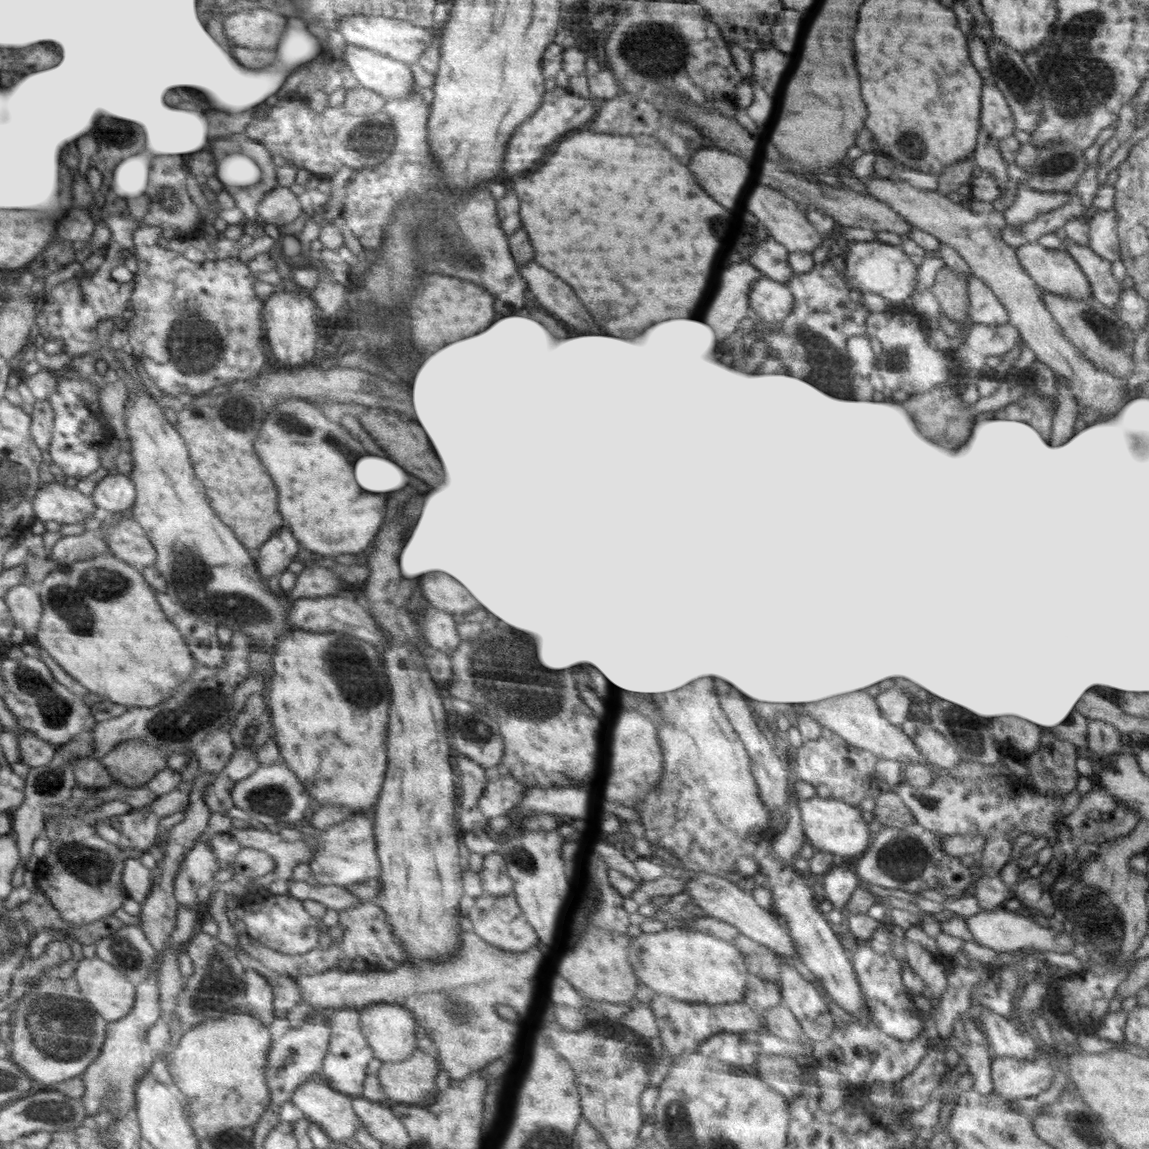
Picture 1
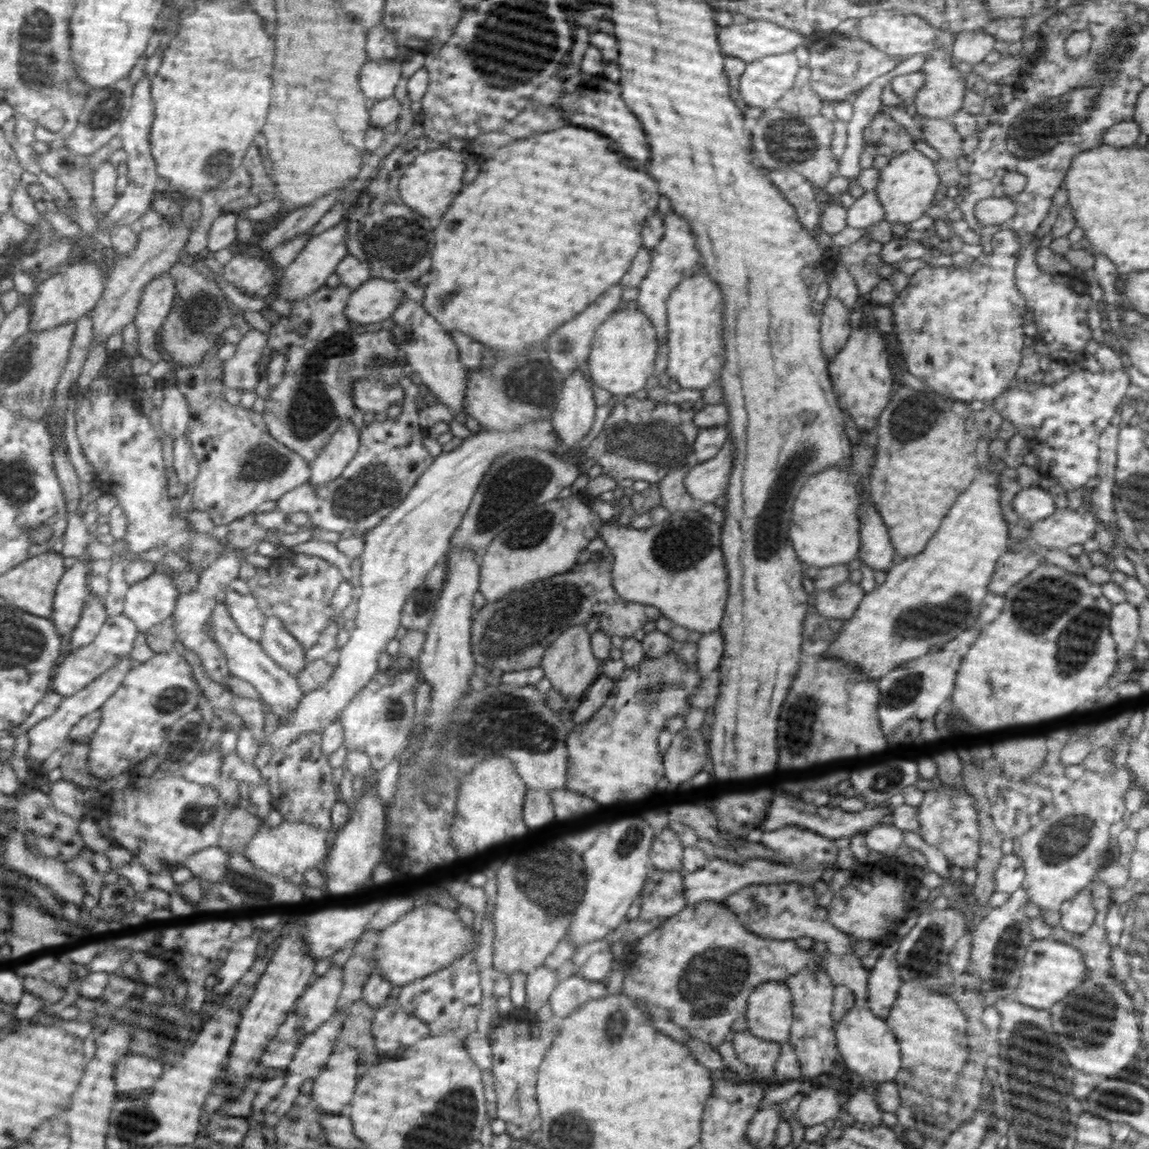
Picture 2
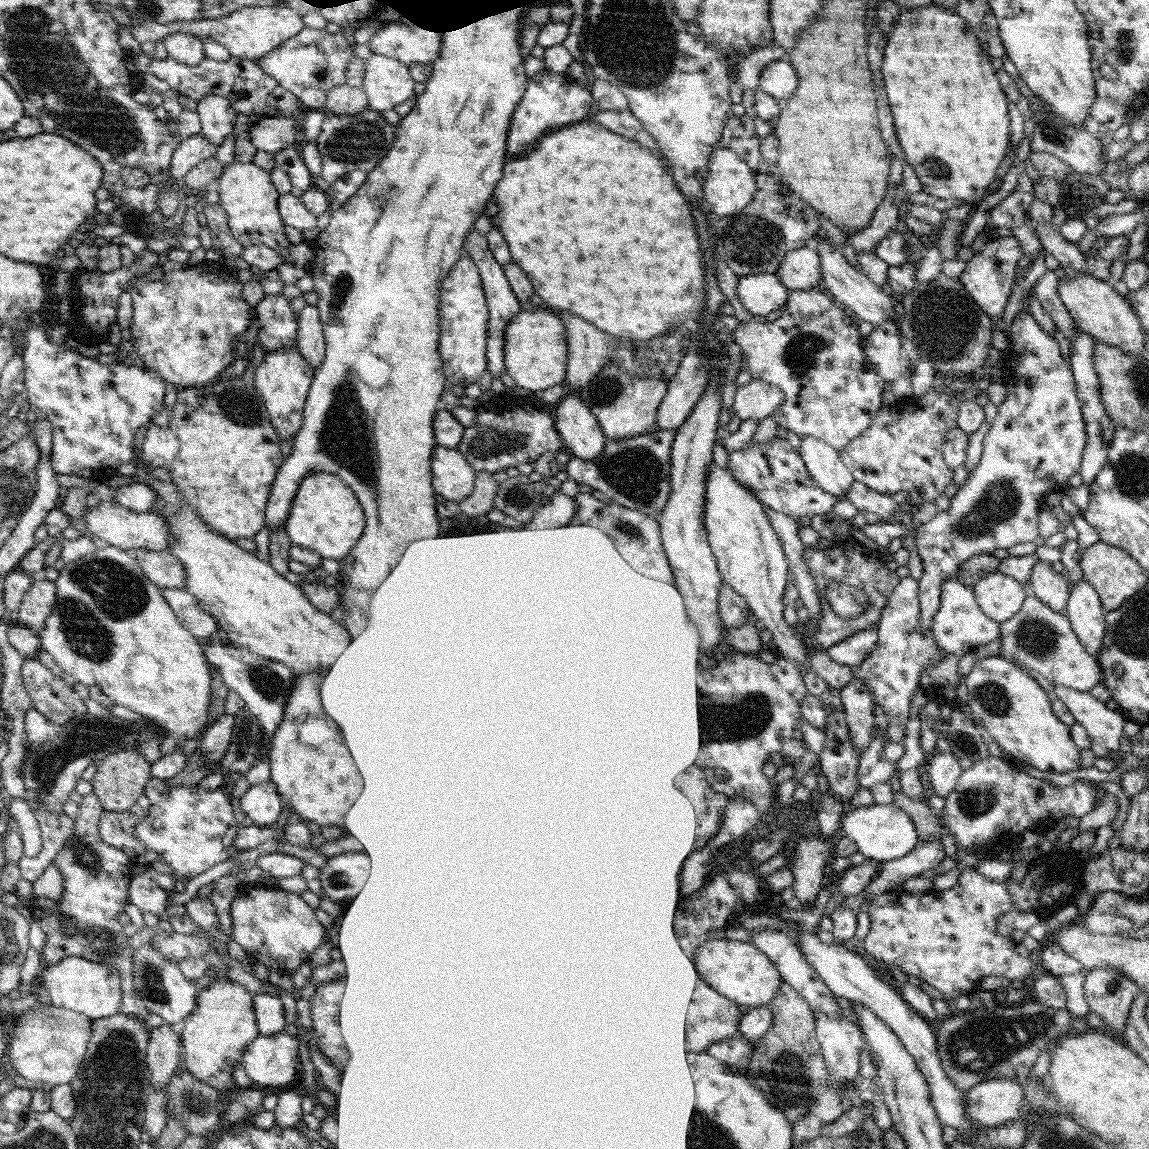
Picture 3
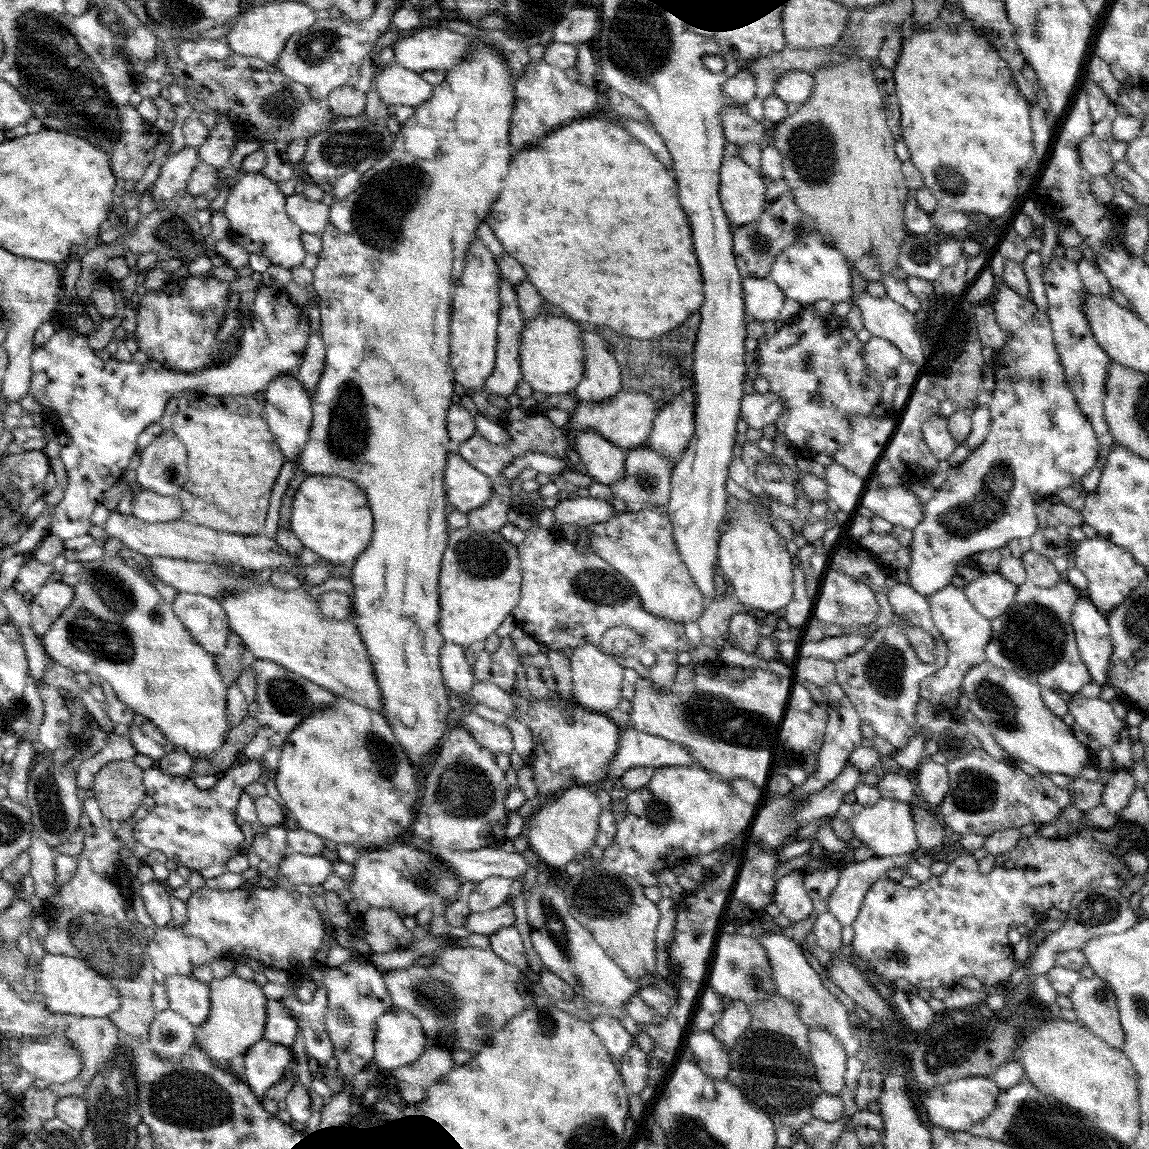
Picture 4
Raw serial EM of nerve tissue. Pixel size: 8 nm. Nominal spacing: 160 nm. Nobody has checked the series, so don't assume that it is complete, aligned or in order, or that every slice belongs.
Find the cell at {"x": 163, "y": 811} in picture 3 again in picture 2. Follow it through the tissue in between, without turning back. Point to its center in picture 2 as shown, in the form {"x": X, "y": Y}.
{"x": 948, "y": 821}

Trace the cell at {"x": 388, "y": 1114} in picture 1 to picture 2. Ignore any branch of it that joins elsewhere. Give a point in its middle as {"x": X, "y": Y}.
{"x": 761, "y": 1131}

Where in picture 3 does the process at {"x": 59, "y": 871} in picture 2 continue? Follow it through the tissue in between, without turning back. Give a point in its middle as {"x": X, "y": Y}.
{"x": 1136, "y": 836}

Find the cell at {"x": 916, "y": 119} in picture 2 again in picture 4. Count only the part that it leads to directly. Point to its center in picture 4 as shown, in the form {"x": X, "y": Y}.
{"x": 178, "y": 173}

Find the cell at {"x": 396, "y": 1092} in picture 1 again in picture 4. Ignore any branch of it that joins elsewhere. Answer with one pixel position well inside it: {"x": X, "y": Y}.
{"x": 429, "y": 1070}

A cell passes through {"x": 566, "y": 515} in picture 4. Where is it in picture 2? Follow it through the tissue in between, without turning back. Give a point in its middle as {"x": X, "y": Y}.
{"x": 675, "y": 567}

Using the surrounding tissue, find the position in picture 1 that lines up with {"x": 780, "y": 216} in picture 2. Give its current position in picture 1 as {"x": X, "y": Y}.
{"x": 381, "y": 216}

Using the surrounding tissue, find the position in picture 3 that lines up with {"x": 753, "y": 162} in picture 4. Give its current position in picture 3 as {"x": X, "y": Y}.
{"x": 746, "y": 159}

